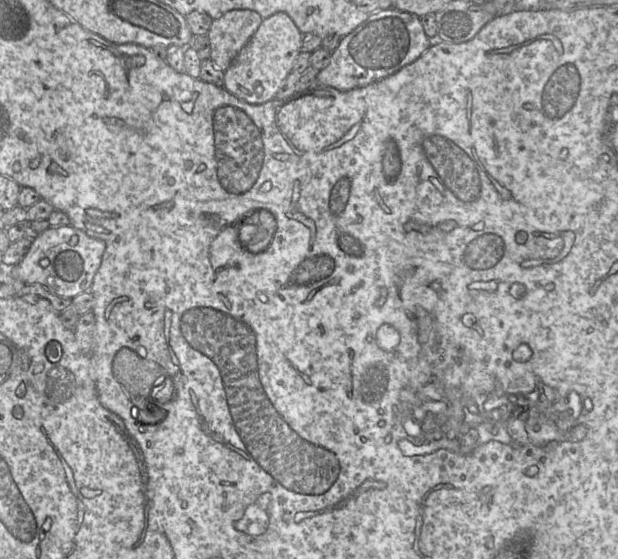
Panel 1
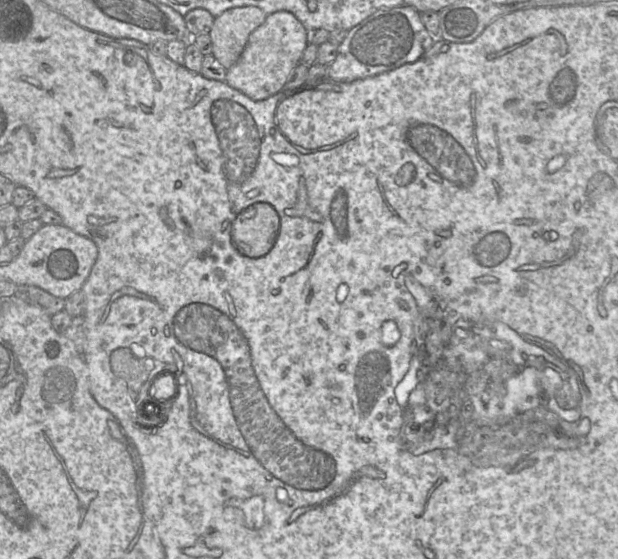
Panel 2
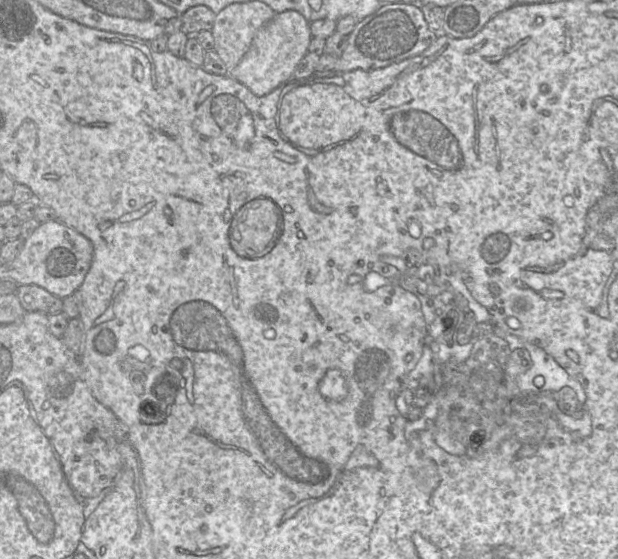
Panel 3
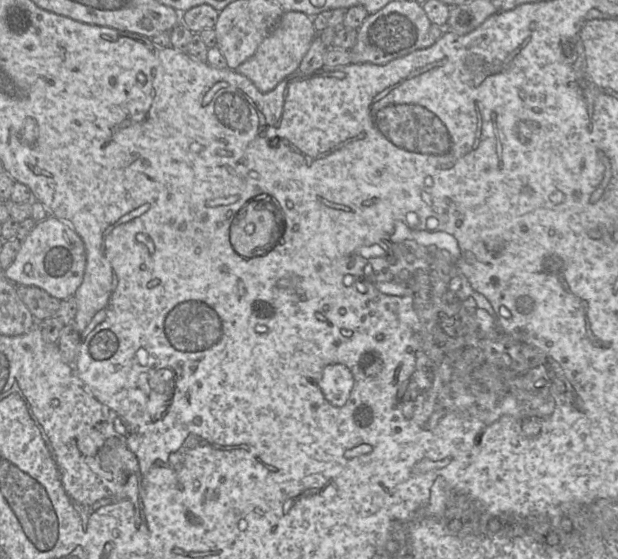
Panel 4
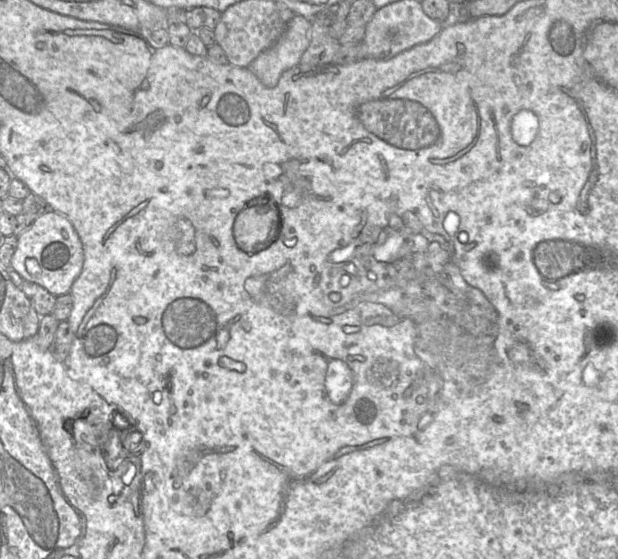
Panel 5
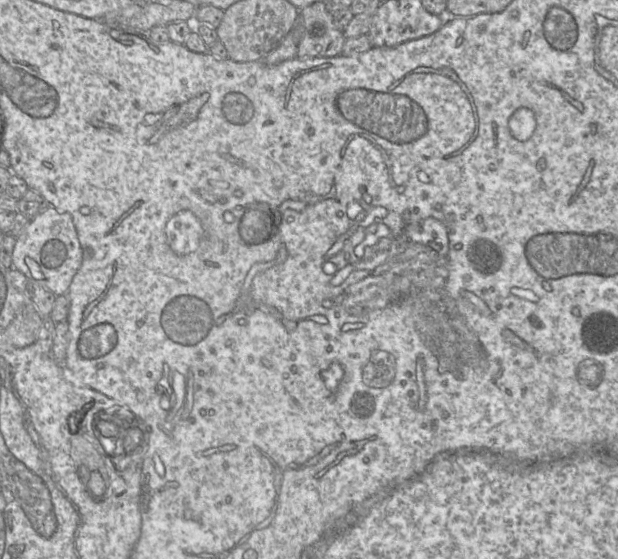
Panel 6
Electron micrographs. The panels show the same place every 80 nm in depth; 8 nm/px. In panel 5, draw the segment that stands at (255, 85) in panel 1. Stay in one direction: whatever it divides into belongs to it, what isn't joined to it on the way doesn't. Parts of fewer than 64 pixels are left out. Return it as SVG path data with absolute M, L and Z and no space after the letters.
M295 14L284 34L248 66L249 70L269 88L277 85L282 73L300 64L311 39L311 19Z

